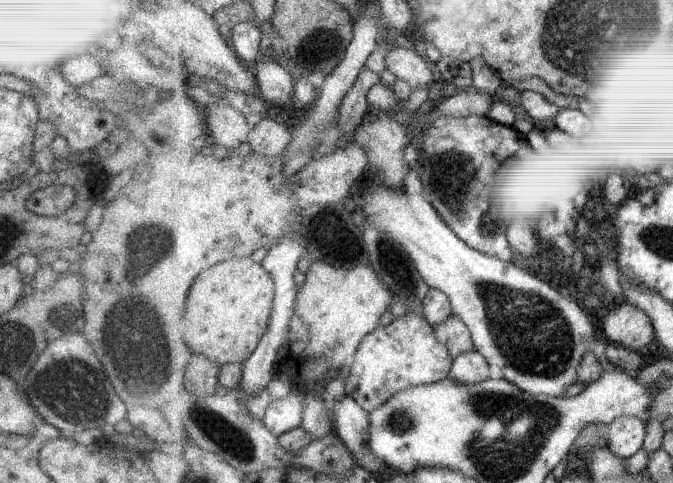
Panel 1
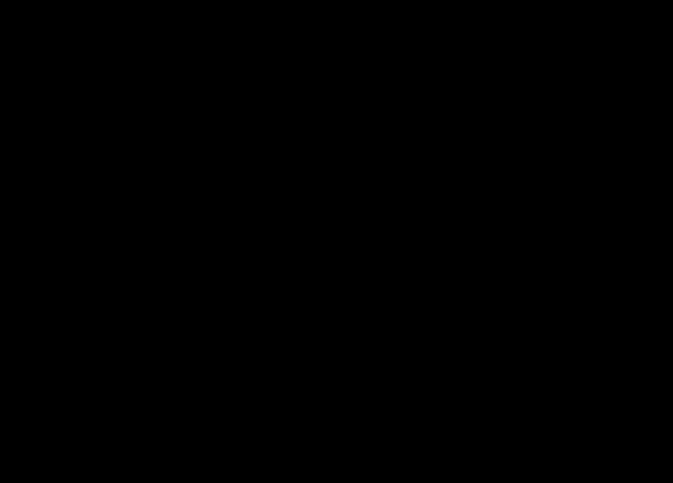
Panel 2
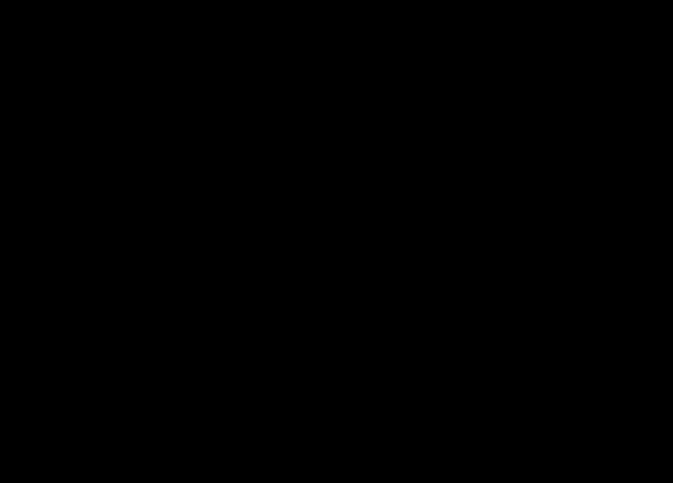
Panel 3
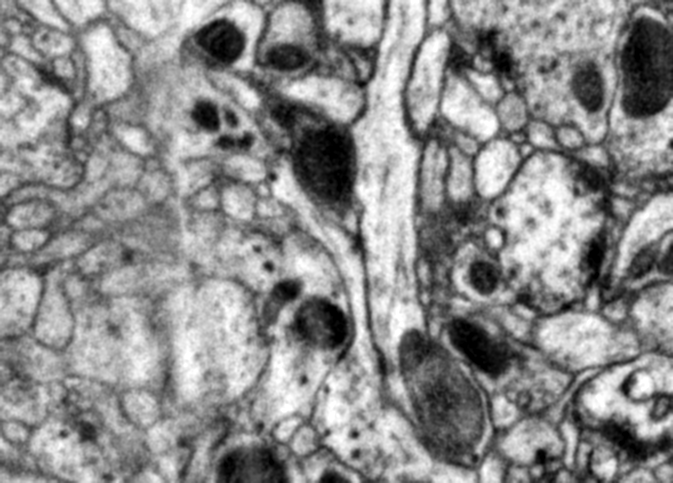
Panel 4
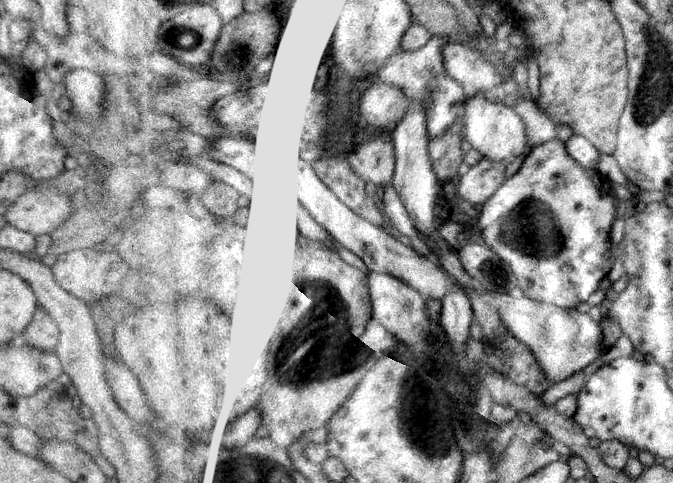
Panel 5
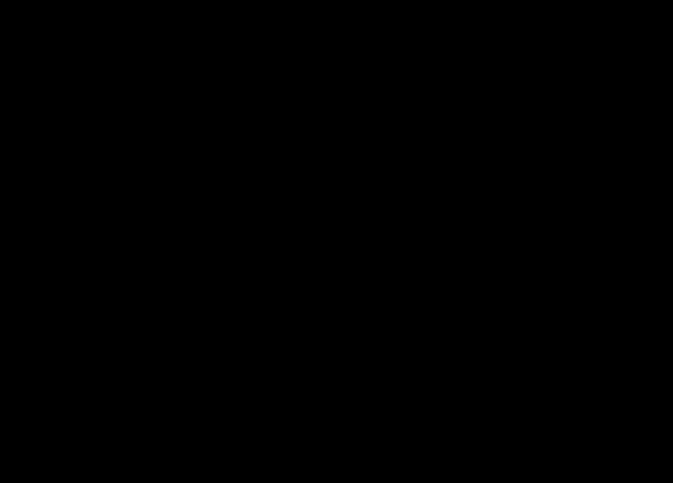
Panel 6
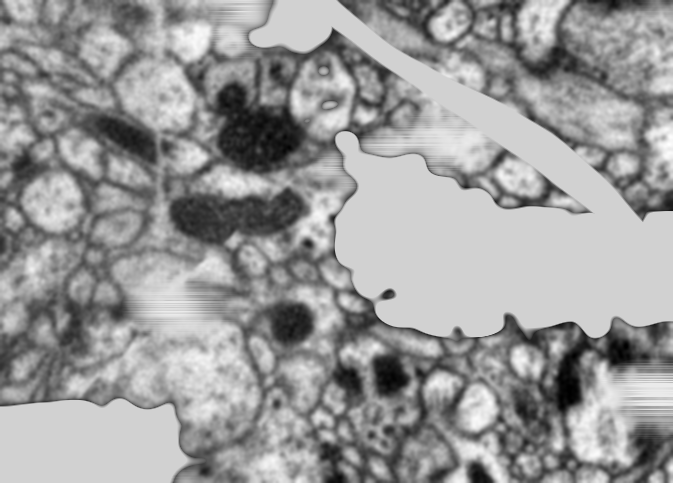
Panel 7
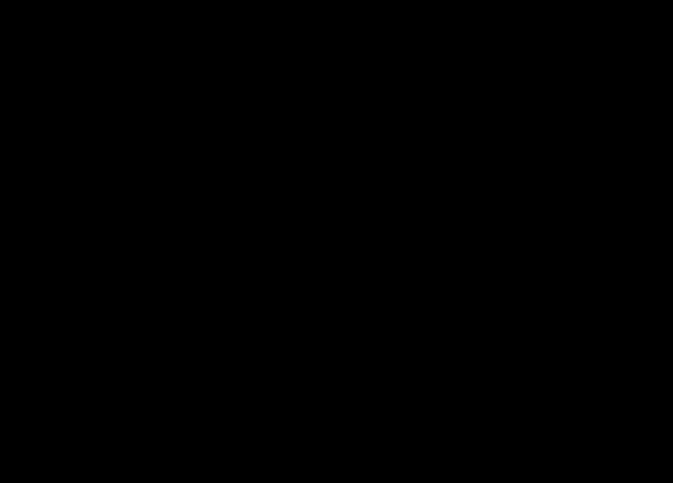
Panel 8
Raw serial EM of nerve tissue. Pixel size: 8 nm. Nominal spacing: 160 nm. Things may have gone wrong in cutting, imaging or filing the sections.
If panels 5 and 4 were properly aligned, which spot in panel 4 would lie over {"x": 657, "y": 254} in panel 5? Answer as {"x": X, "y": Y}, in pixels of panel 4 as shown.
{"x": 651, "y": 256}

